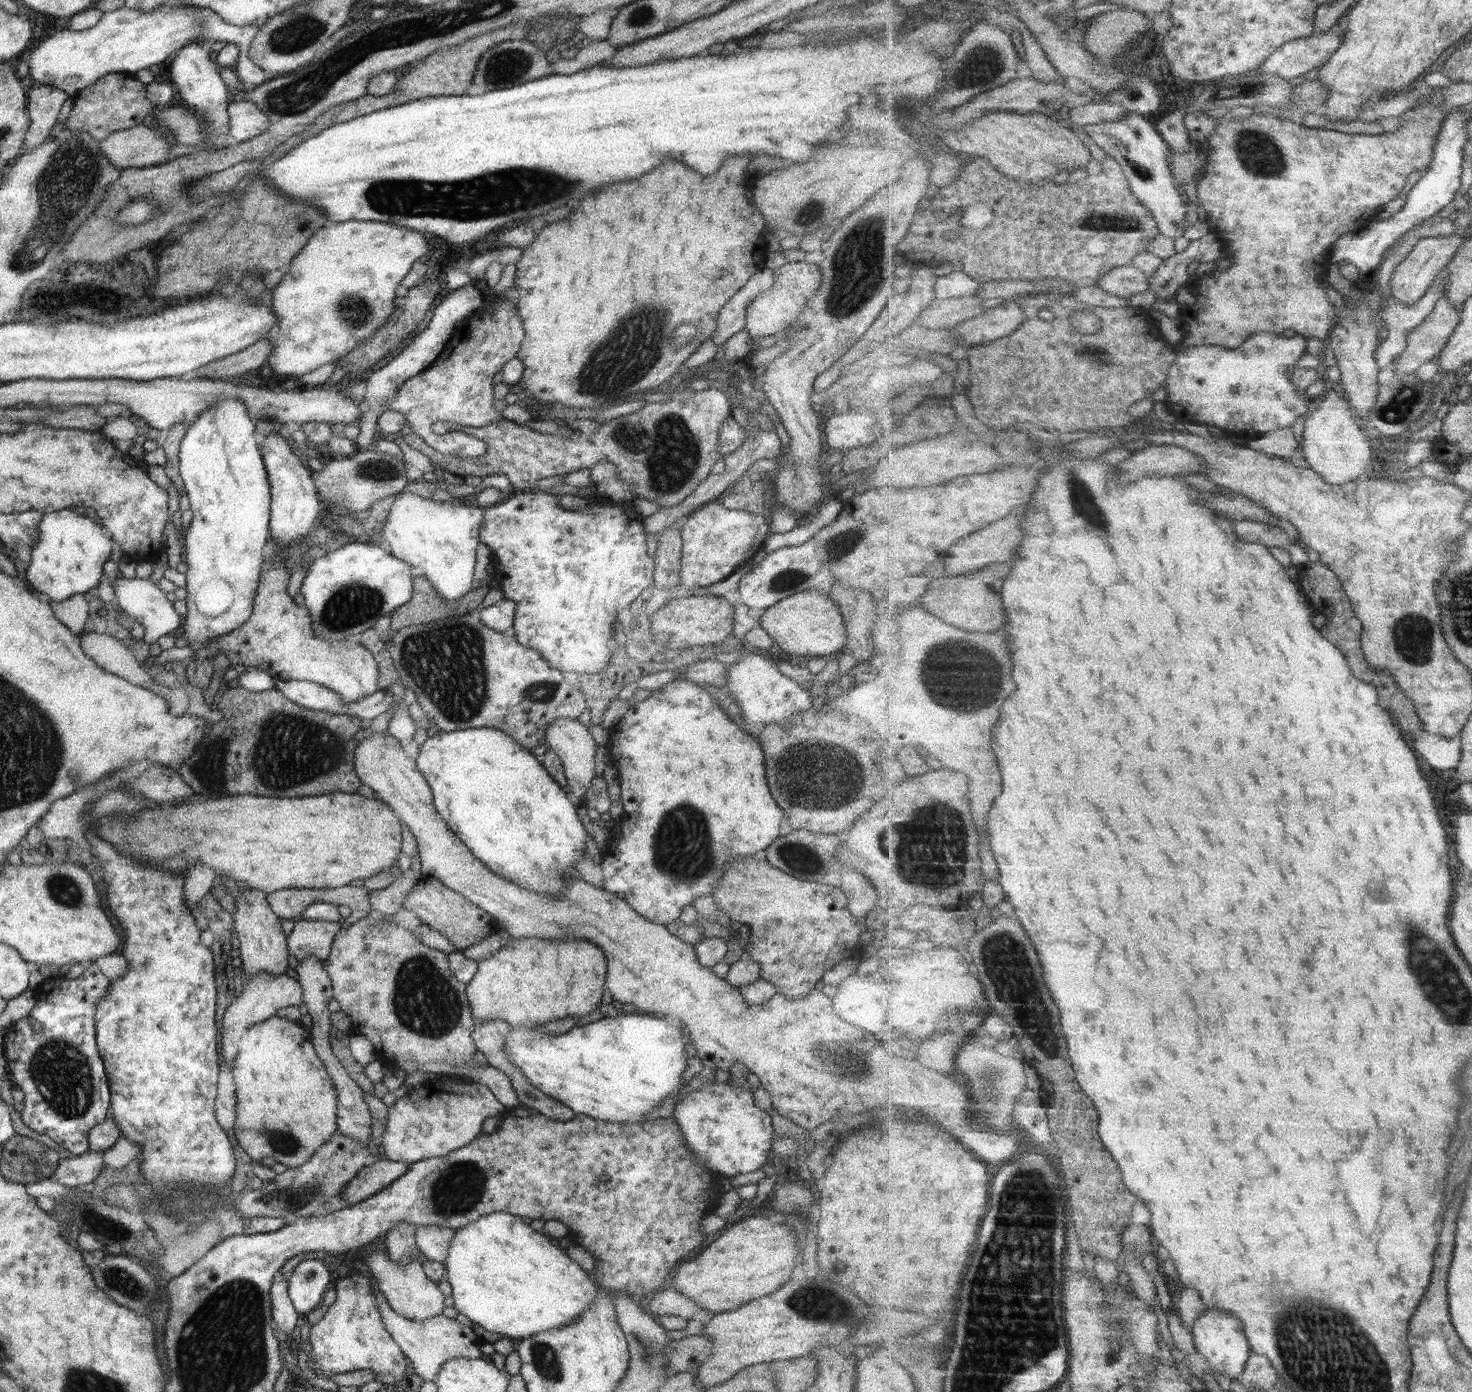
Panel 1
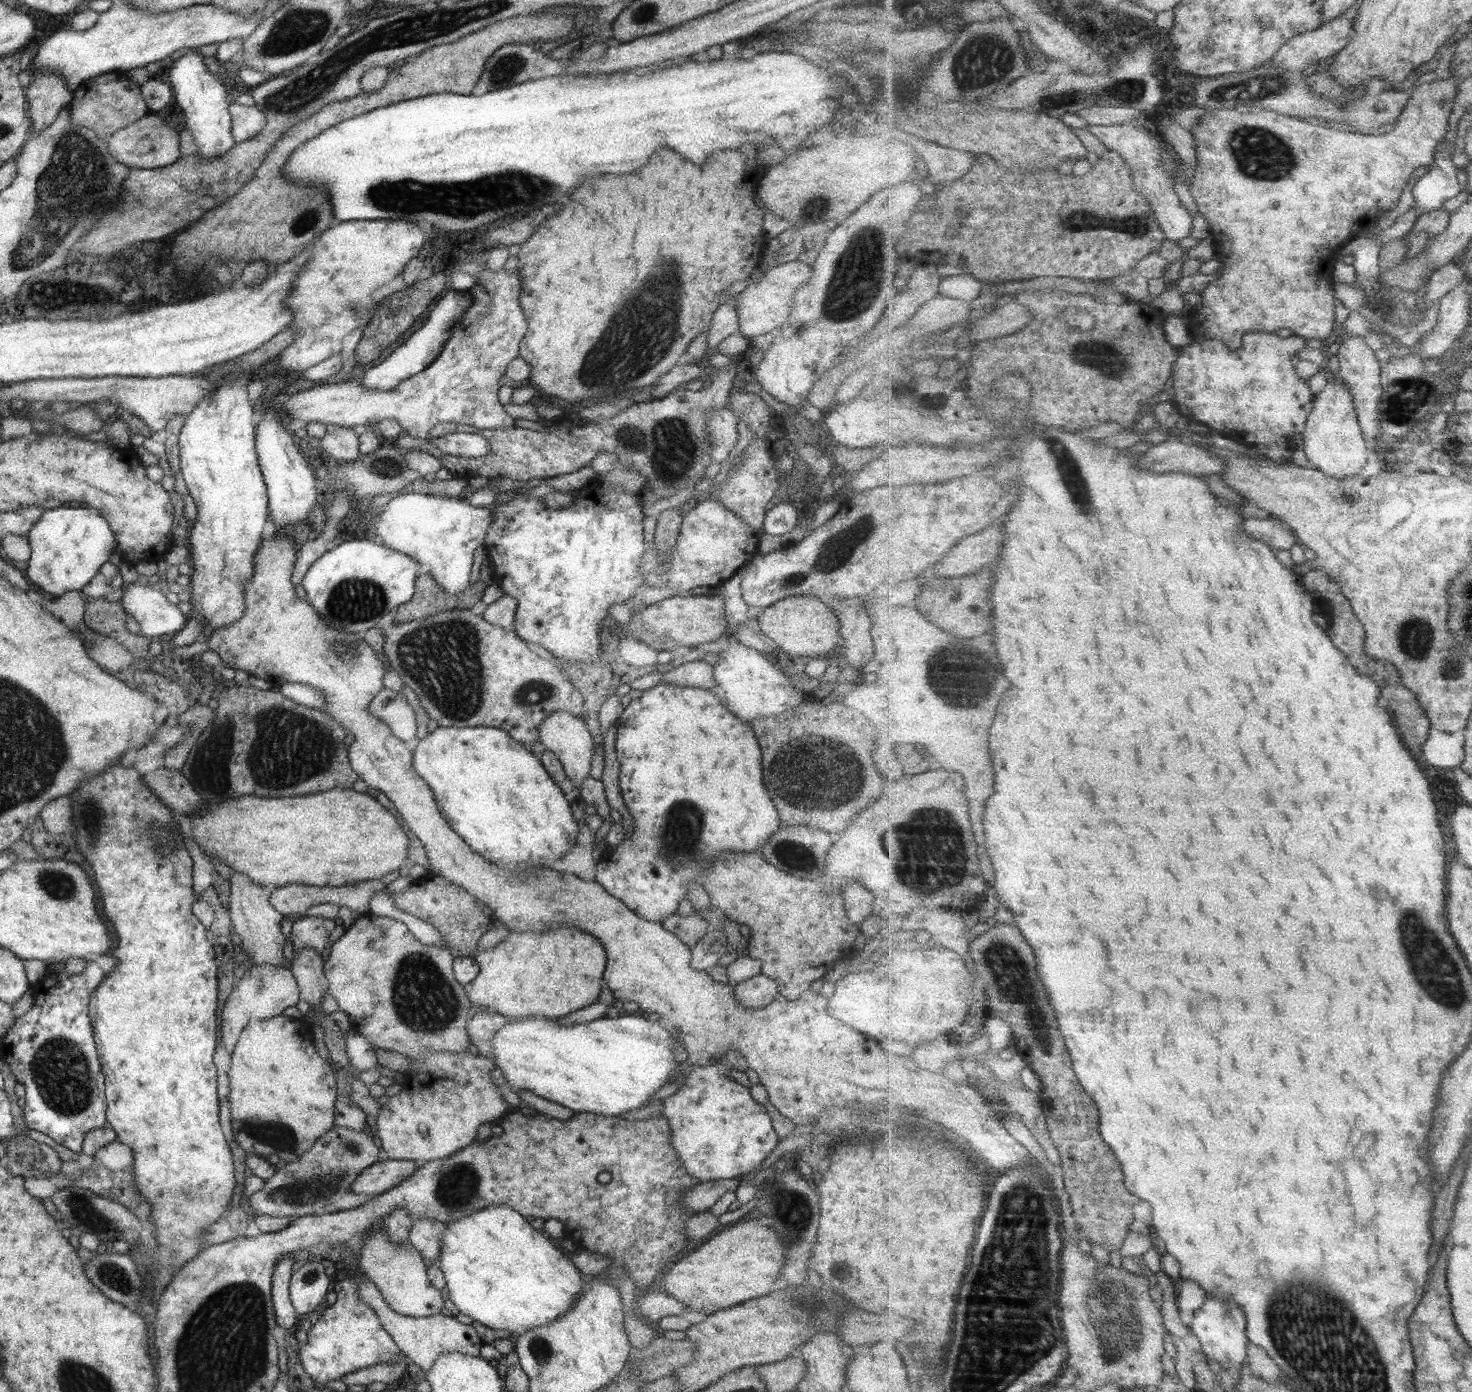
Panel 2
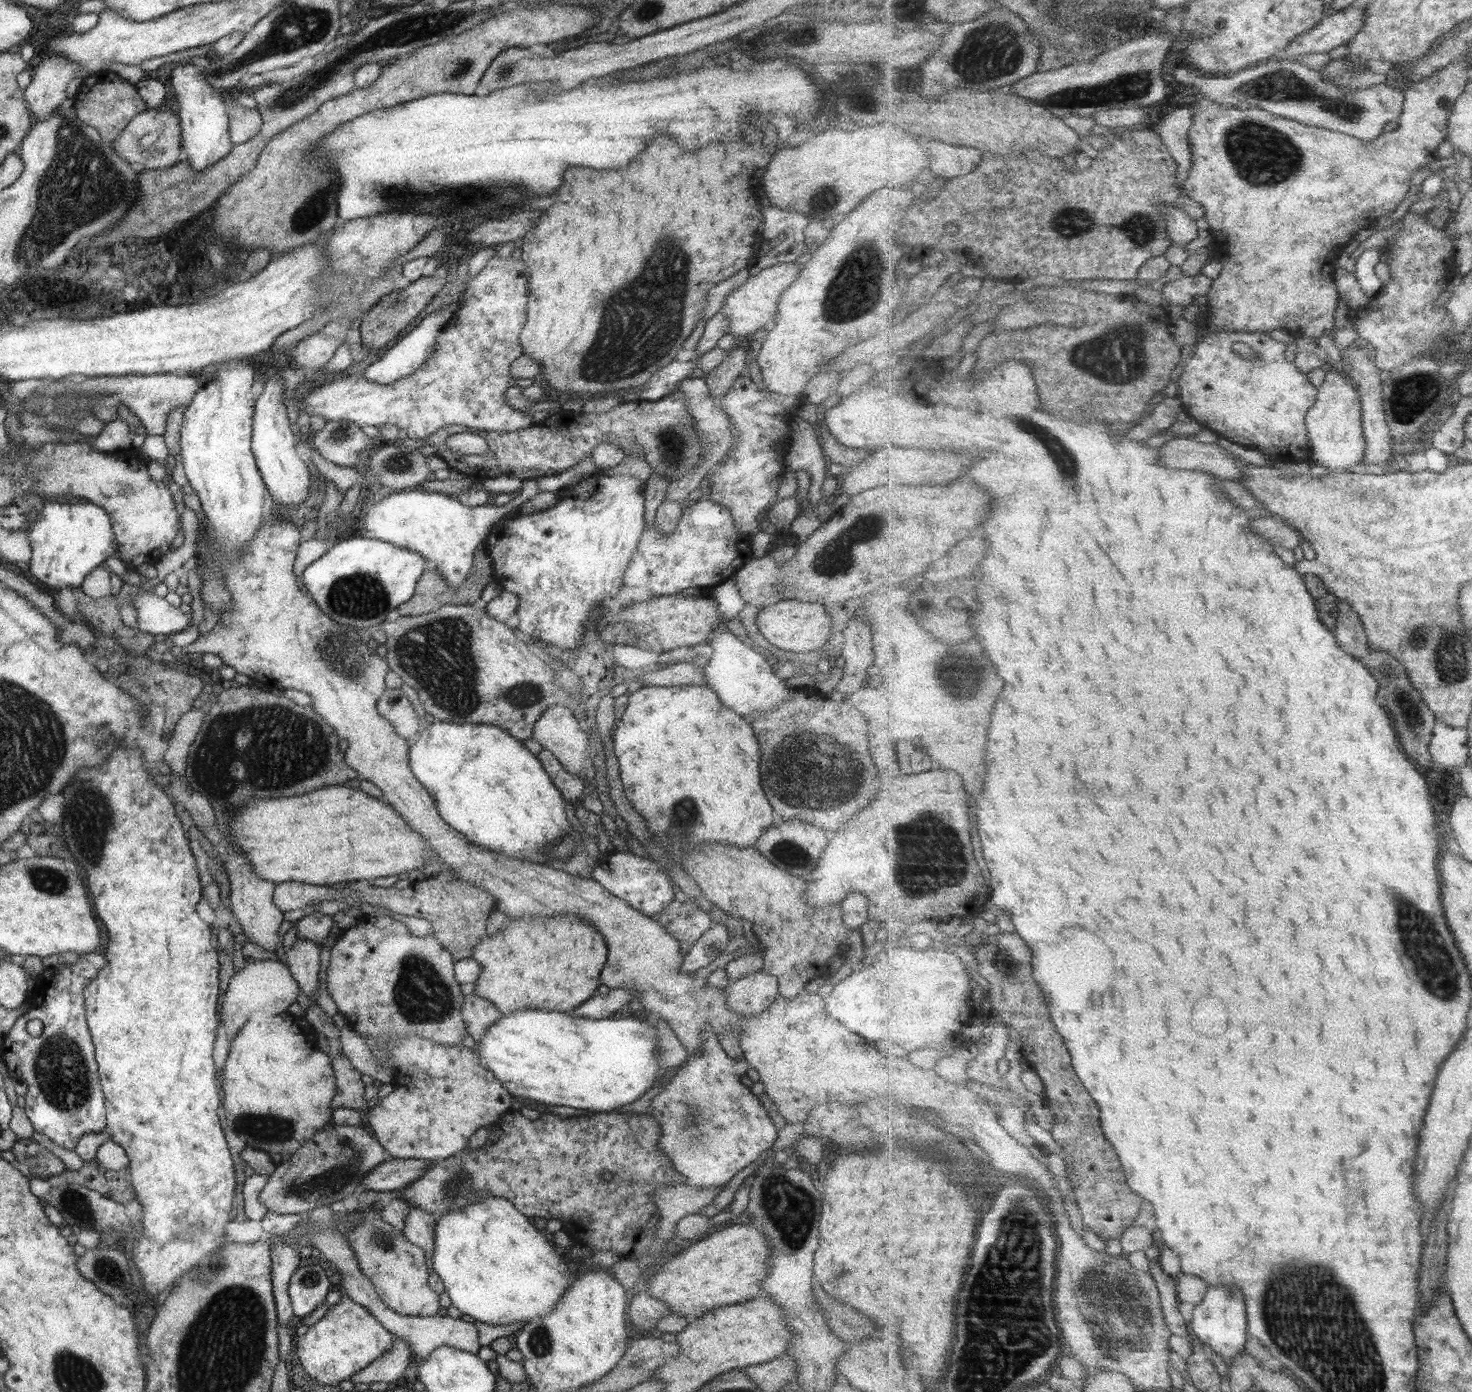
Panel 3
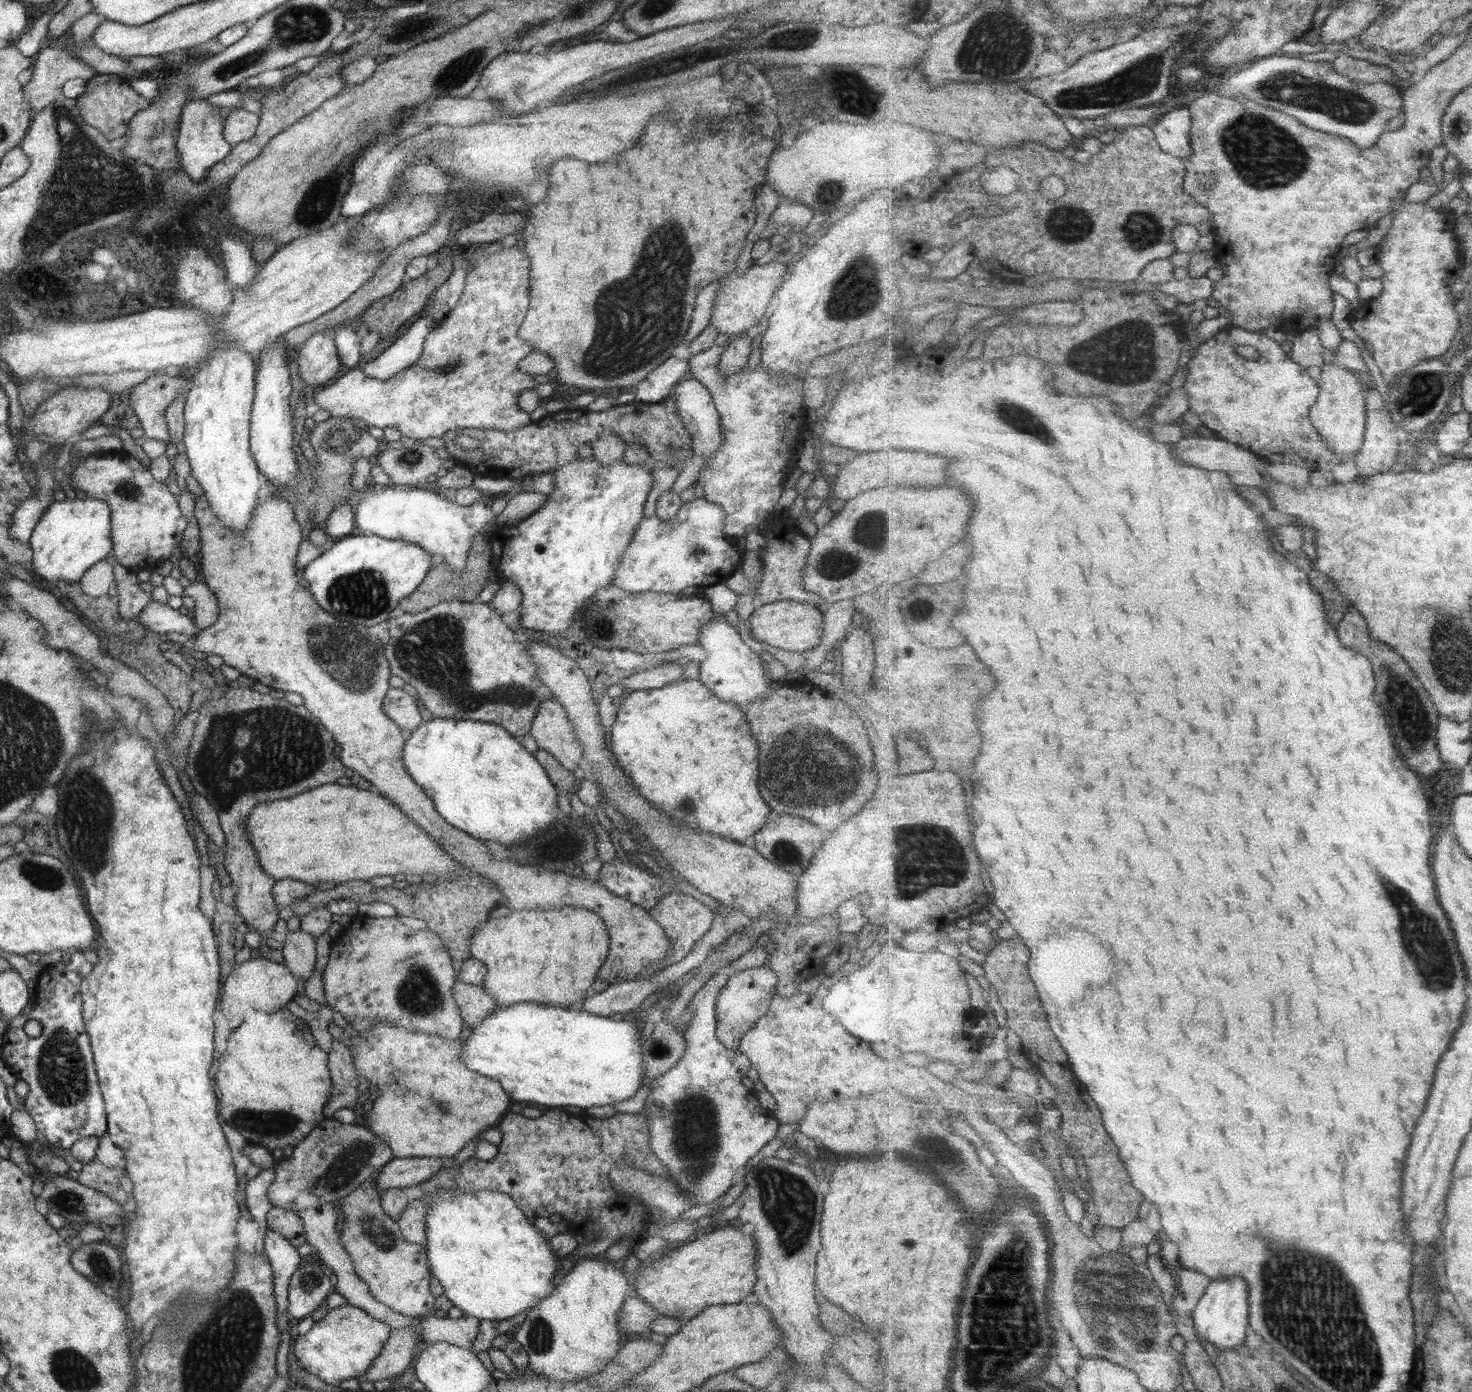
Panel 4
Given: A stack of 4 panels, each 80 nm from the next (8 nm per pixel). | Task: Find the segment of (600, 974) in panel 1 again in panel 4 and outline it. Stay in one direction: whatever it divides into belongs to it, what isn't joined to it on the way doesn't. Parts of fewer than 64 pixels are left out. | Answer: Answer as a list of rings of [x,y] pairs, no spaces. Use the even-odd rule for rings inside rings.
[[[563,906],[559,910],[511,910],[505,917],[489,918],[476,926],[469,946],[470,956],[485,965],[486,975],[480,984],[482,990],[494,999],[496,1008],[517,1002],[570,1008],[578,1000],[586,998],[585,992],[591,988],[608,950],[609,936],[603,921],[594,912],[573,906]]]

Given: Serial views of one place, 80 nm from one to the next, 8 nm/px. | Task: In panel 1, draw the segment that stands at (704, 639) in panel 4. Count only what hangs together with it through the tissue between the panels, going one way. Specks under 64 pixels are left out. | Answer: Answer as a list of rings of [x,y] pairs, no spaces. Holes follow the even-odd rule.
[[[747,647],[742,651],[742,659],[738,663],[728,665],[727,682],[724,686],[729,694],[736,700],[740,708],[742,719],[745,724],[749,724],[747,728],[763,727],[765,724],[782,724],[790,720],[794,714],[805,712],[811,708],[812,696],[809,695],[805,688],[801,688],[796,682],[791,681],[789,677],[783,675],[777,666],[769,659],[763,659],[760,655],[753,653],[746,653]]]

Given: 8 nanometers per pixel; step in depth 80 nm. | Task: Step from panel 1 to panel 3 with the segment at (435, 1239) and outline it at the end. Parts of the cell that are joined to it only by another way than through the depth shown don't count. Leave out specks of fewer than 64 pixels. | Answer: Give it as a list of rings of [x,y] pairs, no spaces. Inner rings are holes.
[[[411,1206],[402,1230],[403,1238],[423,1250],[427,1260],[433,1256],[435,1217]]]

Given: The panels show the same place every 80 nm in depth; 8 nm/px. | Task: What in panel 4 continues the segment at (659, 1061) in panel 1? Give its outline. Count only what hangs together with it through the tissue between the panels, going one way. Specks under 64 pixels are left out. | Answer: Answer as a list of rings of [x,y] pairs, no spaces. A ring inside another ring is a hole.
[[[517,1002],[496,1008],[493,1014],[471,1028],[468,1039],[460,1041],[460,1057],[469,1070],[499,1082],[510,1100],[520,1104],[537,1102],[543,1106],[574,1106],[585,1110],[591,1106],[605,1106],[627,1100],[639,1090],[644,1075],[641,1056],[643,1040],[640,1034],[633,1016],[615,1021],[583,1010],[576,1012],[561,1006]]]

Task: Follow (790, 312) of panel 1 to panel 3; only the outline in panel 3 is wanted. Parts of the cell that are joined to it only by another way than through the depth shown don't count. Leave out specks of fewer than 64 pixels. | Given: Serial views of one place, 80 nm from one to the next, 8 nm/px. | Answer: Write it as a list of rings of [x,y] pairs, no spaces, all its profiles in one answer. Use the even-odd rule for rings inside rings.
[[[800,260],[774,264],[763,270],[753,269],[748,279],[725,298],[723,306],[718,310],[719,313],[728,318],[728,334],[735,337],[745,337],[751,336],[761,328],[768,329],[771,327],[776,314],[778,314],[779,297],[782,296],[784,290],[787,290],[797,280],[800,269]]]

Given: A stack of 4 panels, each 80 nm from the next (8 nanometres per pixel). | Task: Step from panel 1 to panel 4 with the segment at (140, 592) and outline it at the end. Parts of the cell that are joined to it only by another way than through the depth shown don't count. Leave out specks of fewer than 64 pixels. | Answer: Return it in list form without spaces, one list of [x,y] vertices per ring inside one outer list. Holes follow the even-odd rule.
[[[149,599],[144,607],[137,619],[138,623],[145,629],[159,633],[161,636],[167,632],[195,636],[199,632],[196,630],[190,615],[183,616],[178,609],[173,609],[153,599]]]

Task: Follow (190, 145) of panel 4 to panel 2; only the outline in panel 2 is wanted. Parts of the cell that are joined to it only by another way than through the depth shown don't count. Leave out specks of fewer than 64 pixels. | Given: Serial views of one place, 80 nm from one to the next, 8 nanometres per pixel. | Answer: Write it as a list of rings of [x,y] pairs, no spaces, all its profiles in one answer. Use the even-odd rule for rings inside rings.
[[[195,49],[182,52],[181,57],[169,63],[167,78],[171,84],[173,100],[181,110],[184,129],[193,137],[200,159],[209,160],[226,153],[234,145],[230,132],[230,114],[228,113],[225,84],[218,76],[207,71],[203,64],[203,55]]]

